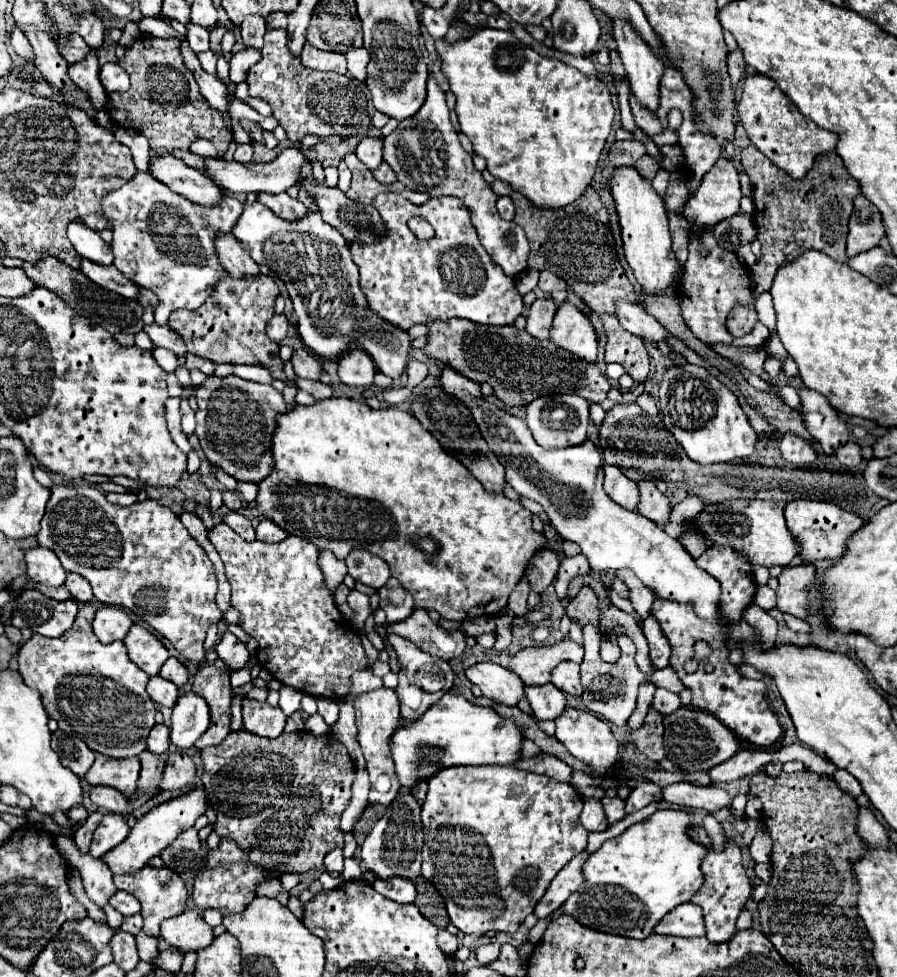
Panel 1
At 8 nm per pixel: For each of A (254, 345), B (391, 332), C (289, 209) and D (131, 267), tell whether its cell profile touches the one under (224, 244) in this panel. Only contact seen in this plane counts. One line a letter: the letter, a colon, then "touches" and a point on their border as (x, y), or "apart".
A: touches (240, 277)
B: touches (245, 248)
C: apart
D: touches (216, 251)

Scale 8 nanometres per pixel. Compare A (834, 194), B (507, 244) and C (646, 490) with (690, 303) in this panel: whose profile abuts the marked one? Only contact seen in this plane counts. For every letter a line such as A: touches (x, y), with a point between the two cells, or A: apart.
A: touches (750, 284)
B: apart
C: apart

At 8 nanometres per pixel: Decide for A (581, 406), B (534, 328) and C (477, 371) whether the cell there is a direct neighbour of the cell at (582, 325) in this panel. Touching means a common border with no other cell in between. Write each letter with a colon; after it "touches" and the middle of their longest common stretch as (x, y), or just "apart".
A: apart
B: touches (551, 321)
C: touches (570, 351)

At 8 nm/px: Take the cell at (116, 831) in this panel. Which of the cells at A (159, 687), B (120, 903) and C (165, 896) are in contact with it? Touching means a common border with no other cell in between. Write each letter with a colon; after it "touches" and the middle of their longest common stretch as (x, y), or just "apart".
A: apart
B: apart
C: apart

